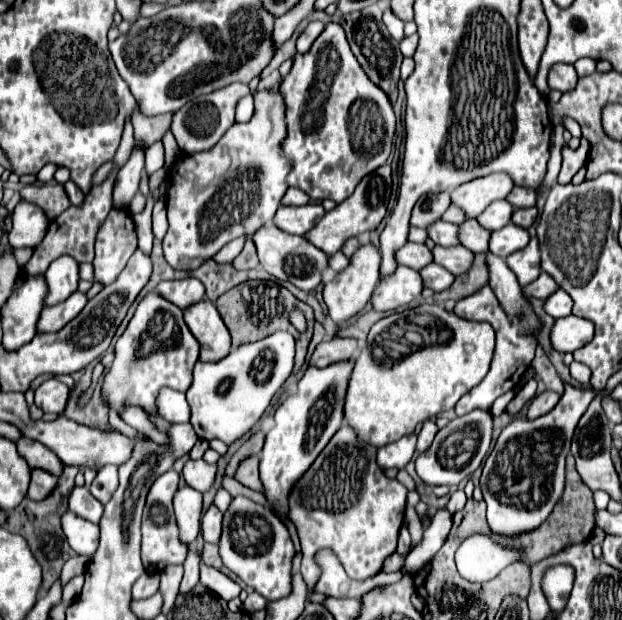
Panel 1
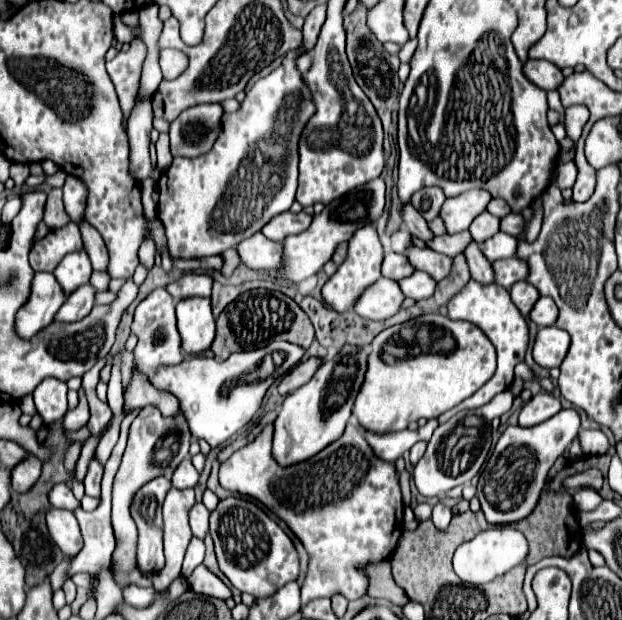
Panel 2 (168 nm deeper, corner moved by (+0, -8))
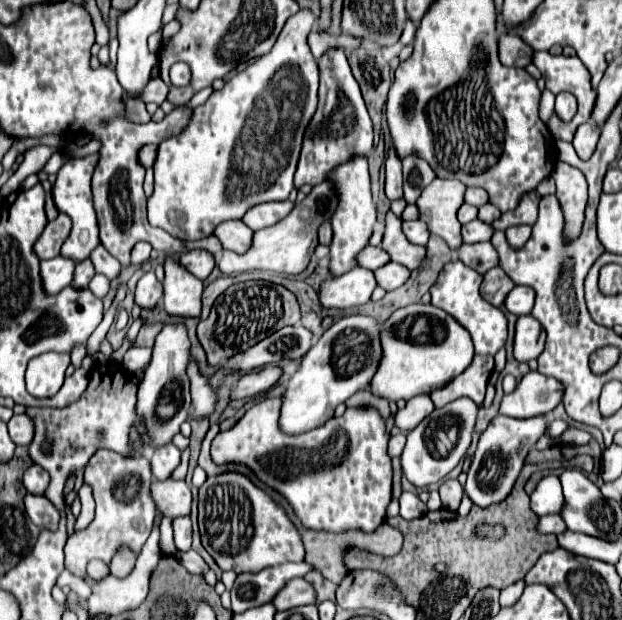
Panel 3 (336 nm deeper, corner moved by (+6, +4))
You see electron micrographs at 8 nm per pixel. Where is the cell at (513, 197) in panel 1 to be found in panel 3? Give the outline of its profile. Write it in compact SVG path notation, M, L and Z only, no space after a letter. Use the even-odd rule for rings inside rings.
M467 188L465 190L465 202L471 204L471 206L481 206L487 202L487 196L485 196L485 190L483 188Z

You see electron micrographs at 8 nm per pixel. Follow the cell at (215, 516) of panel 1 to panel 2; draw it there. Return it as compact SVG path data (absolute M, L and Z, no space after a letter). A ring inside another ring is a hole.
M195 504L189 512L189 524L191 524L191 532L193 536L205 540L205 536L209 534L209 510L203 504Z

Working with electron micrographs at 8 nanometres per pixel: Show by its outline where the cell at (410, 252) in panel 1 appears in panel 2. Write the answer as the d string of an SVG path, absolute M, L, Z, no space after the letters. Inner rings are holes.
M387 252L385 260L383 260L383 266L381 266L381 272L383 272L385 278L401 280L401 278L411 276L415 272L415 268L411 266L411 262L409 262L409 258L405 254Z

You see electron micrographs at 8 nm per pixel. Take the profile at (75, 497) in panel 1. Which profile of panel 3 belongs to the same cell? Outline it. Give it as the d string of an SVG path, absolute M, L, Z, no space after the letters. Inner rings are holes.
M33 464L23 472L23 486L29 494L45 492L45 484L49 484L49 474L41 466Z

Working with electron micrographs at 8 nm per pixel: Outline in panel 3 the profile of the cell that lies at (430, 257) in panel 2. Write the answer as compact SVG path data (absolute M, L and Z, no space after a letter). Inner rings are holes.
M389 210L386 215L385 234L383 234L383 242L381 248L389 254L389 258L409 270L415 270L421 260L425 258L425 246L417 246L411 244L403 230L401 230L401 222L399 218Z

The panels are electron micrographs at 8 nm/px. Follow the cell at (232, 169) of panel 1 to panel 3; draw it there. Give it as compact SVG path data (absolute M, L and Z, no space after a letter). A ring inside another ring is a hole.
M299 10L293 14L285 22L271 52L257 58L243 72L235 74L221 90L213 92L203 106L197 106L181 134L159 144L153 166L155 190L147 200L151 226L159 226L179 240L199 240L213 234L213 228L217 228L221 220L237 220L251 206L289 198L301 140L317 110L319 68L307 44L307 34L311 32L313 22L315 16L311 10Z

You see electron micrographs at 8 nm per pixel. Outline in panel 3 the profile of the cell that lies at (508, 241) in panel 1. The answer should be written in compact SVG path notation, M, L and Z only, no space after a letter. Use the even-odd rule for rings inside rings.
M473 220L471 224L461 226L461 238L467 244L475 244L475 242L487 242L489 236L493 234L493 228L481 220Z

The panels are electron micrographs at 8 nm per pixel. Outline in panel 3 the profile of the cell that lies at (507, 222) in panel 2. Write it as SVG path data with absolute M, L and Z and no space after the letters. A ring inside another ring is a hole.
M483 204L483 206L479 206L479 214L477 214L477 218L483 220L485 224L491 224L491 222L497 220L499 216L501 216L501 212L497 212L497 208L493 208L491 204Z

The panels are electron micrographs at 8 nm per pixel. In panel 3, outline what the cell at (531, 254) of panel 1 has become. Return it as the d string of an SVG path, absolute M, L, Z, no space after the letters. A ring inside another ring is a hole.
M489 242L479 244L461 244L455 250L455 256L469 268L477 270L479 274L485 274L489 268L497 266L497 252L493 252L493 246Z

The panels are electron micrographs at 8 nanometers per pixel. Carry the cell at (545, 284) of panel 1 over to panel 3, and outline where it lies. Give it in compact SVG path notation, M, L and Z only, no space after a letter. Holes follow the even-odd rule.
M491 268L489 272L483 274L483 282L481 282L481 296L483 300L487 300L489 304L501 308L505 296L509 294L509 288L513 288L513 280L509 280L505 276L505 272L501 272L501 268Z

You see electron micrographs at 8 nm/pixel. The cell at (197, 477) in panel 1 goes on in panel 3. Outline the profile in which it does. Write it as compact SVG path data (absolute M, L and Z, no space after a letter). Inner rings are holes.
M173 444L157 446L151 456L151 472L155 480L165 480L165 476L171 476L173 468L179 464L181 450Z

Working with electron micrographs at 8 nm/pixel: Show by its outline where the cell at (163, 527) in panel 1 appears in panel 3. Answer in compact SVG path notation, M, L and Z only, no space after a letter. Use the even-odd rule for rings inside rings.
M99 448L89 464L85 466L85 484L91 486L93 498L95 498L95 520L89 524L85 532L69 536L65 544L65 566L75 576L85 576L85 566L89 560L99 558L109 564L113 558L113 552L121 544L131 546L137 554L141 552L141 546L151 534L155 508L153 500L149 500L149 460L125 460L123 456L117 456L117 452Z

